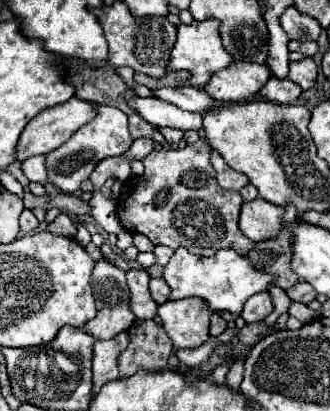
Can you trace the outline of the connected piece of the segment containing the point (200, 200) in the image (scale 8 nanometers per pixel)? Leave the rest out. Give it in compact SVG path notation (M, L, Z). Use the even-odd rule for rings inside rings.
M198 140L178 150L152 150L144 160L144 174L124 182L122 194L116 200L120 224L132 234L144 234L152 244L162 244L172 250L184 246L198 256L212 256L222 248L246 254L254 248L238 228L242 196L222 190L216 184L214 168L210 168L210 146Z

